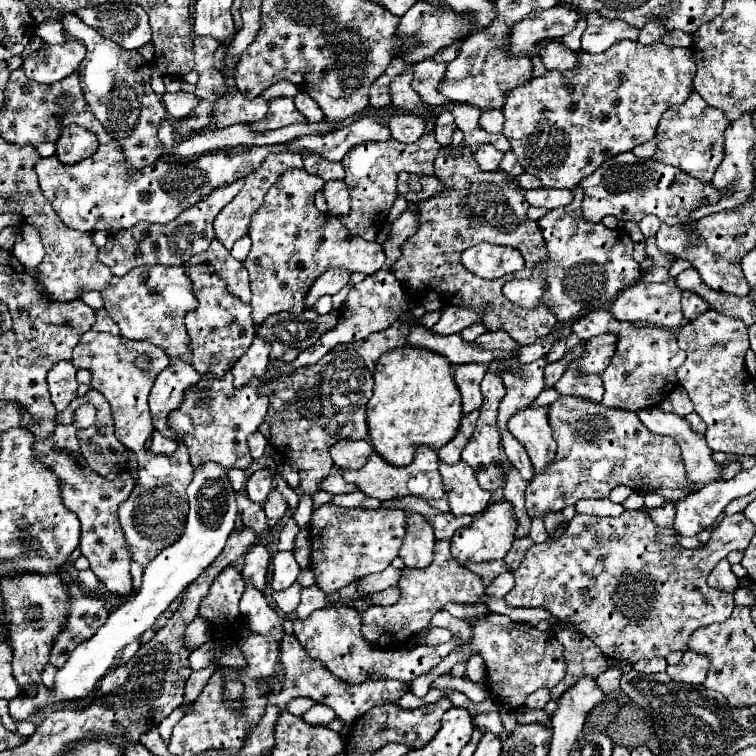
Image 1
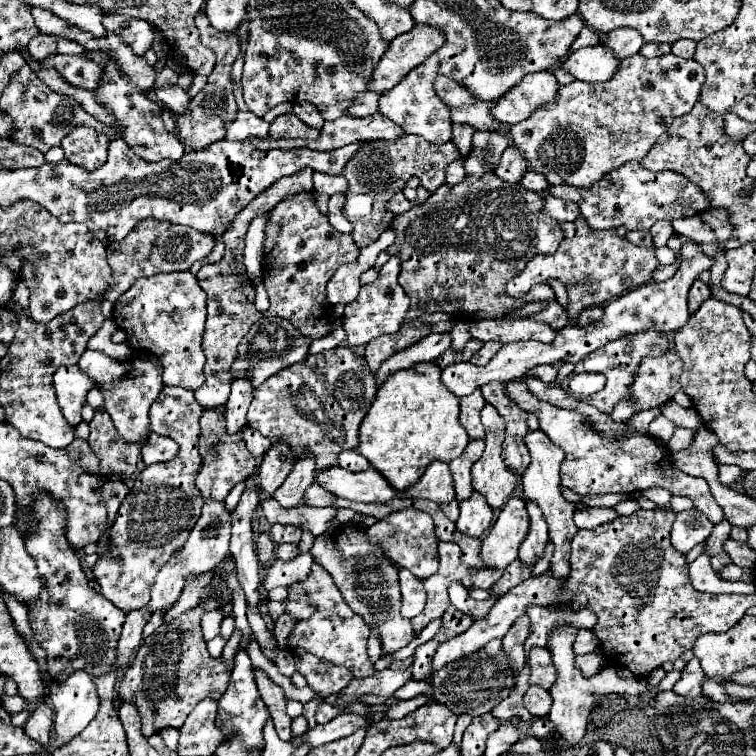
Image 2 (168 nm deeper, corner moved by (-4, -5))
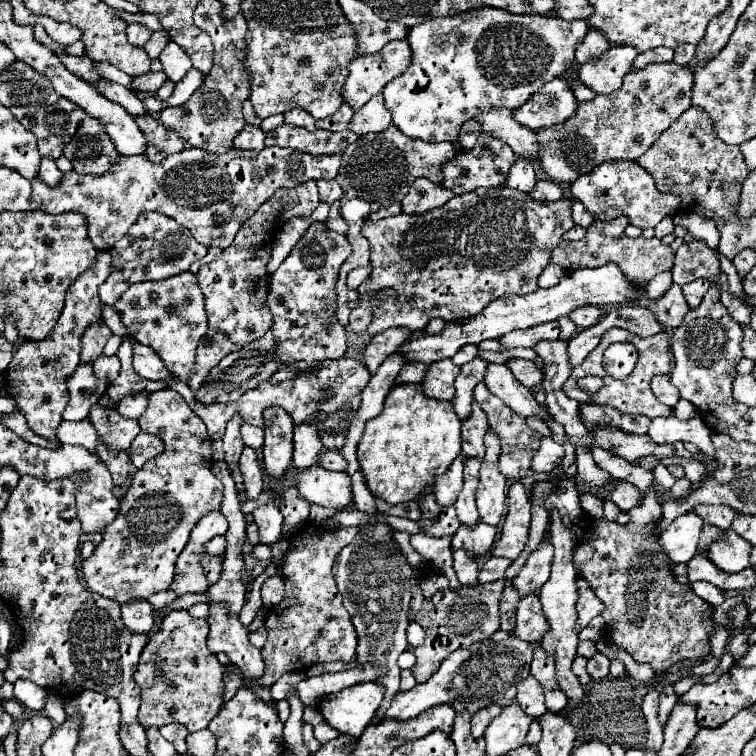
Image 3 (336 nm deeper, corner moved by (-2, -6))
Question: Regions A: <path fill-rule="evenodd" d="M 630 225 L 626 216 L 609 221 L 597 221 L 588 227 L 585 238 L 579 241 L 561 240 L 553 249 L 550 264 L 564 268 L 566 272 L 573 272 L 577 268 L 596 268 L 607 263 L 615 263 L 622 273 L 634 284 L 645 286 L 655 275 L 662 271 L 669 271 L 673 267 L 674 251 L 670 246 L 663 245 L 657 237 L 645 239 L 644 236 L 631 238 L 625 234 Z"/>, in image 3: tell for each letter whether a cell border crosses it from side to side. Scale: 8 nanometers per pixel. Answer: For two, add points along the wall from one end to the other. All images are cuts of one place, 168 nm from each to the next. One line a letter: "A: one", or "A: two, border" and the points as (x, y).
A: one

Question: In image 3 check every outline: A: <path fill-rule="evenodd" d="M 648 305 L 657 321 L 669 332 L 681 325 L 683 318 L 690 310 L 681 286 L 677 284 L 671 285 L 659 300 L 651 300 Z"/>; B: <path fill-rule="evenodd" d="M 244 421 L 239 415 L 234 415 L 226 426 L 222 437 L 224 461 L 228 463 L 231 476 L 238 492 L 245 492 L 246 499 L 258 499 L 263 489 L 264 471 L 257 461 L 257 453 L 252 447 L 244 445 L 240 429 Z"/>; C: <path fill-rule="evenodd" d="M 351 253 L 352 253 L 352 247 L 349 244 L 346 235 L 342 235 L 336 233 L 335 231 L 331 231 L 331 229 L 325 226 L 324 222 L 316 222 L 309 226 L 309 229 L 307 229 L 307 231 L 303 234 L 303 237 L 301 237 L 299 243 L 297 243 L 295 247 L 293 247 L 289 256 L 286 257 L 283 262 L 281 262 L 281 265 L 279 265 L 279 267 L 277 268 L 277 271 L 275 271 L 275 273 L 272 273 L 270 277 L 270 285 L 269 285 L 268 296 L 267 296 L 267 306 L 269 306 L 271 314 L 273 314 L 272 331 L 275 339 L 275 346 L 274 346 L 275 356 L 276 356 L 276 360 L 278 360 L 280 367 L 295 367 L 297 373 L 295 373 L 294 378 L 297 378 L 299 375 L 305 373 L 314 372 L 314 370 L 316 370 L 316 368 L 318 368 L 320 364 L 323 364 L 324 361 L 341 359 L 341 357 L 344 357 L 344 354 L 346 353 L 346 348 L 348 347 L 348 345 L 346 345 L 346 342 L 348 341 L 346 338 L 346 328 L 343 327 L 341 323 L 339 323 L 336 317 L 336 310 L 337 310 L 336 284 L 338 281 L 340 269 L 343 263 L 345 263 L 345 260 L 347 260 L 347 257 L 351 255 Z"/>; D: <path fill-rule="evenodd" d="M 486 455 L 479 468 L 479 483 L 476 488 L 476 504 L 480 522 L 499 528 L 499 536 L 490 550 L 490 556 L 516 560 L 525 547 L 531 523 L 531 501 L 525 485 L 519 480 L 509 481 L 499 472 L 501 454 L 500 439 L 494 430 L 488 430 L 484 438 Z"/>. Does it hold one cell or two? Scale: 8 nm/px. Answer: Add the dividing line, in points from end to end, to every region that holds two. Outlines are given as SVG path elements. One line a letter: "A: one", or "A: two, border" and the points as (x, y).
A: one
B: two, border (244, 445), (238, 459), (239, 473), (243, 480), (244, 491)
C: one
D: two, border (509, 481), (505, 494), (506, 510), (500, 522), (500, 527)

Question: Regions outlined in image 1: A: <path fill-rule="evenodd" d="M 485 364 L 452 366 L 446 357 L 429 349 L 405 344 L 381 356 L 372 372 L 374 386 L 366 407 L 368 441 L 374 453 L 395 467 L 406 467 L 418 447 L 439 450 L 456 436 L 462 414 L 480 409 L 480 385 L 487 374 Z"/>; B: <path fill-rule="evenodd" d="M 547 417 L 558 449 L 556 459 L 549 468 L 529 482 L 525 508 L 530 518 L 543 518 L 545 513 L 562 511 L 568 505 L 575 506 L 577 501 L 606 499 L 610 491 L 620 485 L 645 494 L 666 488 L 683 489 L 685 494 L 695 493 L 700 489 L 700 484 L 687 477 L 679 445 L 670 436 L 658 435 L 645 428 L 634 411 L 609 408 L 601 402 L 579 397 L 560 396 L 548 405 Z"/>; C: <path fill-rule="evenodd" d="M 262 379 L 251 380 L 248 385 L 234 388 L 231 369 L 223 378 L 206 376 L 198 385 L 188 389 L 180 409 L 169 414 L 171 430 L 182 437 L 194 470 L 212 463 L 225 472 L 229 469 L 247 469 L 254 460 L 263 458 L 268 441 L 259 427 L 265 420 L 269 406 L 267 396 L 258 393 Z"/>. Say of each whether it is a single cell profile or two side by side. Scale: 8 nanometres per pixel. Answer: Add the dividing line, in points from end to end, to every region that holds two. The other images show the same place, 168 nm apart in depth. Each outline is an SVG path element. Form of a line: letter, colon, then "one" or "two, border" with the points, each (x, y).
A: two, border (454, 366), (452, 378), (460, 395), (462, 413)
B: one
C: two, border (258, 430), (246, 439), (249, 454), (254, 459)

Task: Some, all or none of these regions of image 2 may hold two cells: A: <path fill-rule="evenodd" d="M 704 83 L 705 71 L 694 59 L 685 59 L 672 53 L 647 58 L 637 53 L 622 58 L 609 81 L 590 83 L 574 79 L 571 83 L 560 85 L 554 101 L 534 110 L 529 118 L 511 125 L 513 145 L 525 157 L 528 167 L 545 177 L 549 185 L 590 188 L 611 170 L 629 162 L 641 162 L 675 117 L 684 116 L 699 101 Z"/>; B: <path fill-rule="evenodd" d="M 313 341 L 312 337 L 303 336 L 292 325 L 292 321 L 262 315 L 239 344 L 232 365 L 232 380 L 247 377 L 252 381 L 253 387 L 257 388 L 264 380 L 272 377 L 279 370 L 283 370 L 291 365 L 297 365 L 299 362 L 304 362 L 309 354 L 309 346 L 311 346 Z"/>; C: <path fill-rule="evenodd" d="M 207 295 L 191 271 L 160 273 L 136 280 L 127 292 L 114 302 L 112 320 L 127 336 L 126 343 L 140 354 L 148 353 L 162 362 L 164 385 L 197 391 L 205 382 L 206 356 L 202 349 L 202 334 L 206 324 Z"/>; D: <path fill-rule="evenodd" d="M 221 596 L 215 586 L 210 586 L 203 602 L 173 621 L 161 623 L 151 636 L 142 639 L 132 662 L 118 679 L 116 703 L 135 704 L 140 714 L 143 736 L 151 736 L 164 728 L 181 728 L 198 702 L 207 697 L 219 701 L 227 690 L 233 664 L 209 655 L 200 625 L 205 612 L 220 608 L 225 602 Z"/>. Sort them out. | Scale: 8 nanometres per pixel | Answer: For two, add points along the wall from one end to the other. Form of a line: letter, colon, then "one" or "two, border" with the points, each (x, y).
A: one
B: one
C: one
D: one

